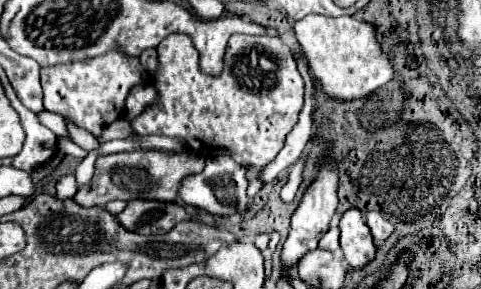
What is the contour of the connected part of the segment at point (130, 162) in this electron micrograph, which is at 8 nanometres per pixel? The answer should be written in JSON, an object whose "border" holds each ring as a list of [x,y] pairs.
{"border":[[[131,151],[115,153],[97,159],[95,173],[89,185],[81,185],[75,193],[79,205],[107,205],[113,199],[133,201],[133,199],[159,199],[175,201],[179,181],[191,173],[201,173],[205,168],[206,158],[193,151],[183,153],[161,153],[161,151]]]}

